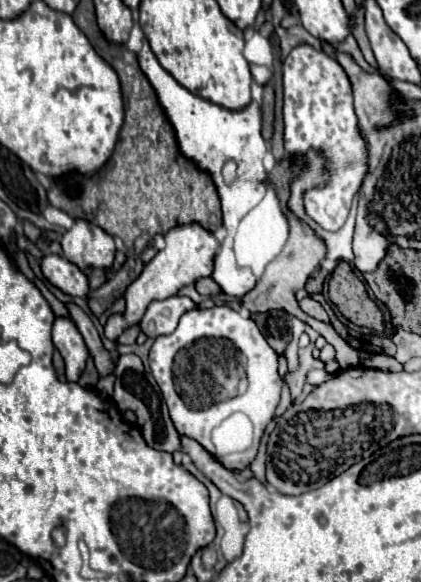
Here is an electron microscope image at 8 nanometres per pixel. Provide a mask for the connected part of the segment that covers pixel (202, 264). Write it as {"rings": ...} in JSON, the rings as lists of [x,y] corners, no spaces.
{"rings":[[[193,223],[193,225],[175,227],[165,235],[165,241],[167,241],[165,249],[159,251],[145,265],[141,275],[127,287],[127,297],[125,297],[127,299],[127,307],[125,307],[125,311],[109,315],[109,319],[105,323],[105,337],[107,339],[115,341],[125,329],[137,325],[151,301],[173,297],[173,295],[179,293],[179,289],[189,287],[197,279],[211,275],[211,271],[213,271],[213,255],[215,255],[215,249],[217,249],[219,241],[209,231],[205,231],[201,225]]]}

